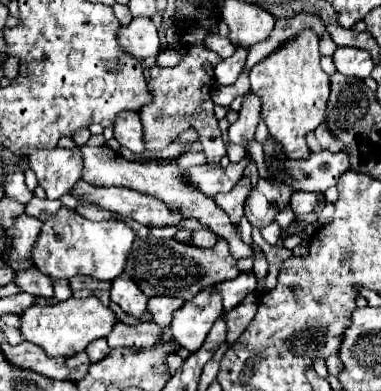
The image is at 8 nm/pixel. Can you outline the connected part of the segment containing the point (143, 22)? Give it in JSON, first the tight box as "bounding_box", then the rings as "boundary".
{"bounding_box":[117,16,161,60],"boundary":[[[145,16],[133,18],[129,26],[119,28],[117,38],[119,38],[121,48],[139,60],[159,54],[161,42],[159,42],[159,34],[151,18],[145,18]]]}

